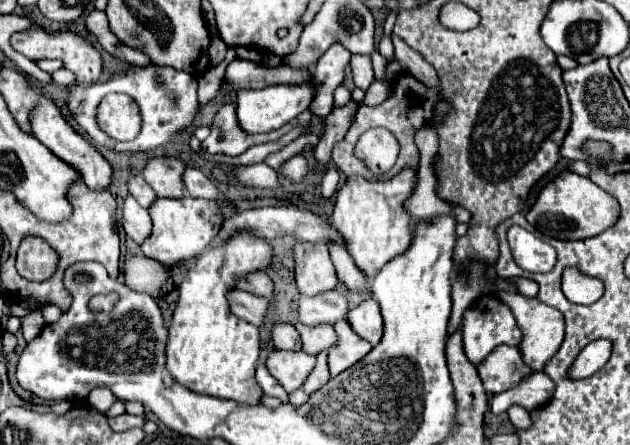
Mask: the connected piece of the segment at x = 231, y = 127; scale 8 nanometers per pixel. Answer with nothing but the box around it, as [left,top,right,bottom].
[202,104,294,156]

